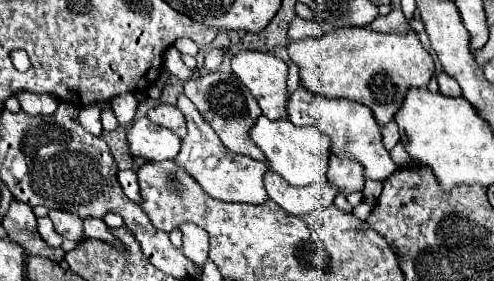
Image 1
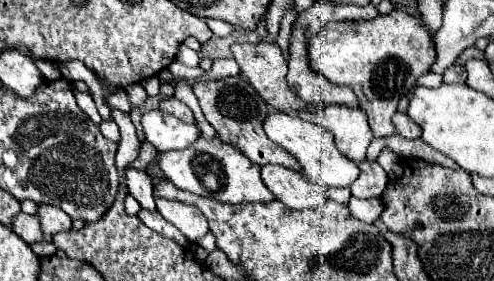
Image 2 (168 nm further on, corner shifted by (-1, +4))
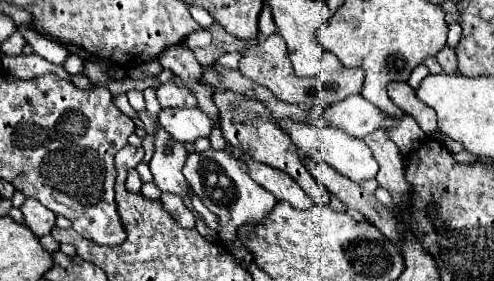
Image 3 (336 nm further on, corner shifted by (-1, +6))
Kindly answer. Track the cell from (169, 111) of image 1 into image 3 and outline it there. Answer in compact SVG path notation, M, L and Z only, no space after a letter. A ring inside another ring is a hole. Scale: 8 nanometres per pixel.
M173 81L165 83L157 89L157 99L159 99L161 107L187 107L187 109L197 107L197 101L195 101L193 93L185 87L175 85Z

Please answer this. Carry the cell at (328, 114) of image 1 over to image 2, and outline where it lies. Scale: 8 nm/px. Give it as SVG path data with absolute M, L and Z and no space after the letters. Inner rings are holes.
M297 27L291 29L287 83L305 103L311 105L313 111L319 111L329 103L343 103L353 107L359 105L355 93L349 87L335 85L327 77L319 75L319 71L311 71L311 63L307 59L305 31Z

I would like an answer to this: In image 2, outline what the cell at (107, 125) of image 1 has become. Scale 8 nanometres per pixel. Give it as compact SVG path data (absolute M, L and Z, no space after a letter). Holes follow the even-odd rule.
M109 119L109 121L102 121L100 124L100 131L105 138L115 142L120 141L119 127L113 119Z

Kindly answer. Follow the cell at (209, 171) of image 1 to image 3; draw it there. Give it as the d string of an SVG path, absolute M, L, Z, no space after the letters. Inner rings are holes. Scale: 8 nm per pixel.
M203 151L203 153L189 153L187 161L183 165L183 175L189 181L191 189L199 195L199 199L203 201L203 205L215 213L219 217L221 223L221 239L229 239L233 243L241 243L235 235L235 229L243 223L259 223L259 219L263 219L277 203L275 197L271 197L271 193L267 193L267 189L263 189L261 185L257 185L249 171L247 165L237 159L231 157L229 151Z

